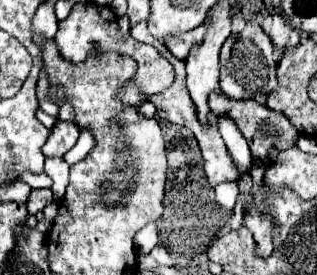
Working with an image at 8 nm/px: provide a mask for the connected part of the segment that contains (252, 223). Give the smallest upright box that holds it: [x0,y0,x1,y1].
[246,205,272,259]

